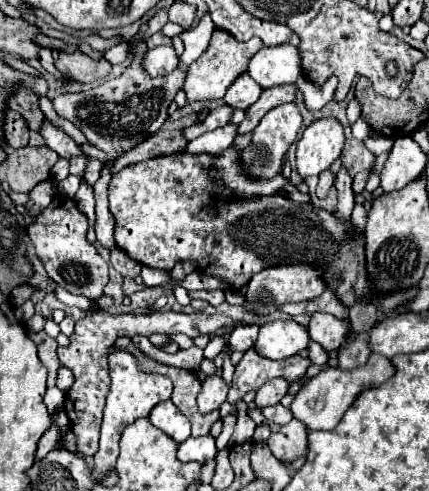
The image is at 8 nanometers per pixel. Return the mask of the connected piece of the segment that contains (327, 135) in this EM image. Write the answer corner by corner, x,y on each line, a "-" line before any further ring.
327,117
311,123
303,131
303,137
297,141
297,173
303,179
319,175
341,155
343,143
345,135
337,119

